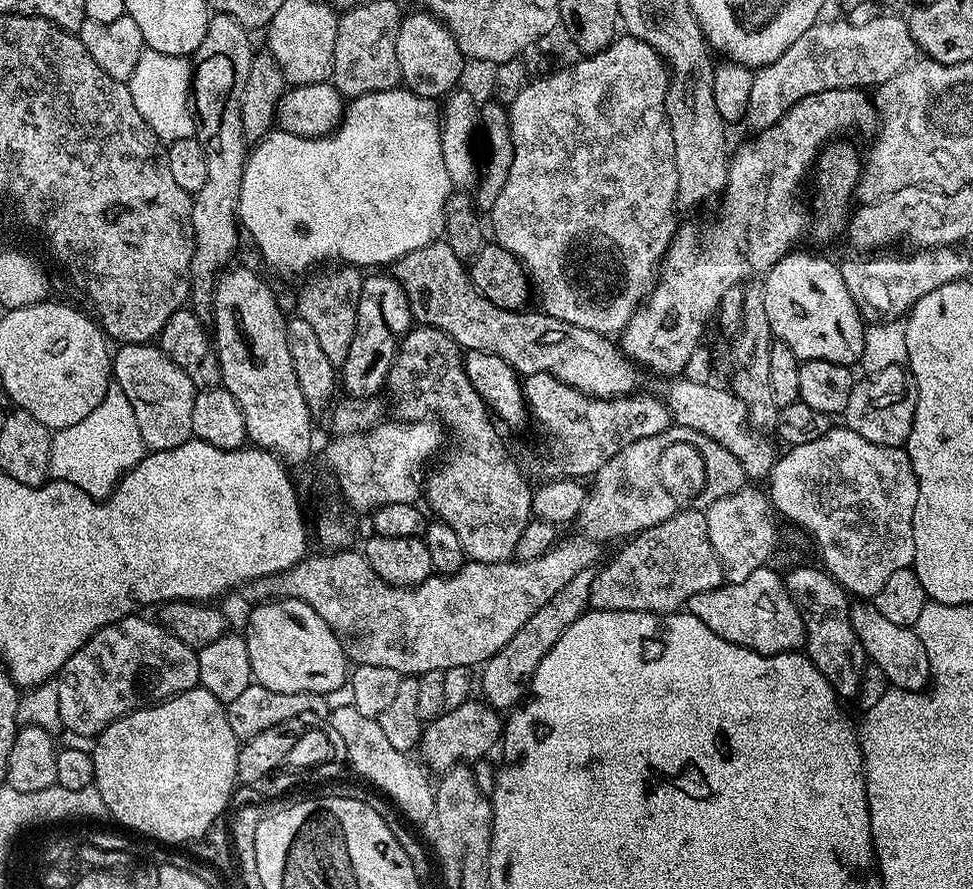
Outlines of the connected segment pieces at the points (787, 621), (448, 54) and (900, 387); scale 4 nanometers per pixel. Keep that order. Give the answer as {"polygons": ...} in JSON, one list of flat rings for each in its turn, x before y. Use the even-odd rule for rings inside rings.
{"polygons":[[[772,566,754,570,754,574,750,574,750,578,745,578,744,581,737,584,725,582,714,590,694,594,694,598,688,600,686,608,687,611,693,612,699,620,706,622,706,626,710,626,710,630,714,630,714,634,718,634,718,638,743,648,750,648,753,652,760,652,764,656,776,656,780,652,795,652,804,642,802,618,786,590,784,576,776,573]],[[427,10,403,17,398,30,398,66,403,87,409,92,429,98,444,98,457,87,466,65,454,34,437,16]],[[903,367,871,373,868,380,857,379,853,383,850,402,846,402,846,410,842,413,843,423,854,430,854,434,866,438,866,442,891,448,907,445,916,409,915,380],[868,380,872,380,872,384]]]}

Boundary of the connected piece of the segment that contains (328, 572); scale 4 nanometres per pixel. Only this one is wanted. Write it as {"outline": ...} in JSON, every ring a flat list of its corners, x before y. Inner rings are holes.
{"outline":[[576,534,573,540,564,541,563,539,561,542,557,542,549,552,542,554,542,558,534,558,530,562,522,562,521,560,503,564,466,562,456,572,433,574,430,578,426,578,426,582,422,582,413,588,395,588,386,582,382,582,382,578,378,578,378,574,374,574,374,570,370,570,370,562,366,562,366,558,359,551,332,550,327,554,320,554,324,556,305,555,303,560,299,560,297,564,290,566,290,570,279,572,273,576,263,576,260,580,254,580,250,585,250,591,252,591,253,601,256,602,277,598,306,602,306,606,314,609,318,614,318,618,322,618,322,622,326,622,326,626,330,626,330,630,334,630,344,655,348,657,353,665,390,666,390,670,398,670,404,676,419,677,421,672,443,672,444,669,453,668,454,666,472,668,473,666,483,665,484,661,489,660,494,653,502,650,502,646,506,646,506,642,510,642,510,638,514,638,514,634,518,634,518,630,522,630,522,626,526,626,529,618,539,608,546,606,546,602,550,602,550,598,554,598,554,594,558,594,558,590,562,590,562,586,566,586,566,582,570,582,570,578,574,578,574,574,582,574,582,570,592,568,595,565,595,560,600,556,600,548,601,545,597,541,589,540,583,534]]}

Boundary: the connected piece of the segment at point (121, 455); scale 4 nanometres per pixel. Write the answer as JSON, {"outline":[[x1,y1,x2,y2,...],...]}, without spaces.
{"outline":[[113,382,106,390,106,398,102,398,102,402,82,418,82,422,74,422,74,426,57,428,52,432,48,471,51,479,65,480,96,500,105,500,145,455,138,418,134,418,134,406,130,406,130,398,126,398]]}

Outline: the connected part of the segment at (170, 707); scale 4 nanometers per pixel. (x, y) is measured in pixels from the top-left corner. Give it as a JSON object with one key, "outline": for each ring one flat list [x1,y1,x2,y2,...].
{"outline":[[199,686,118,718,95,737,95,741,92,751,96,775,94,787,102,794,102,802,106,802,113,821,119,827,121,824,164,844,203,839,210,826,223,817,220,815,227,810,232,791,238,788,236,767,241,741,236,739,234,730,230,730,227,707]]}

